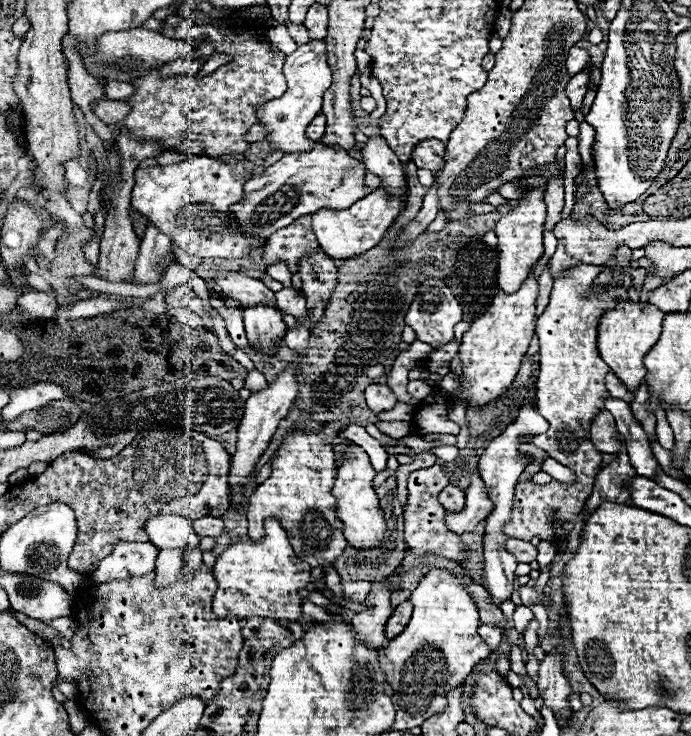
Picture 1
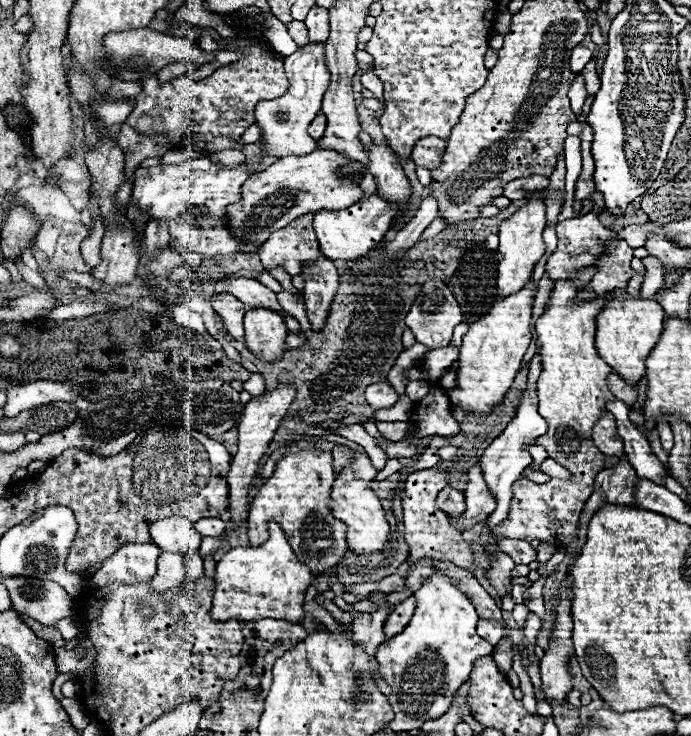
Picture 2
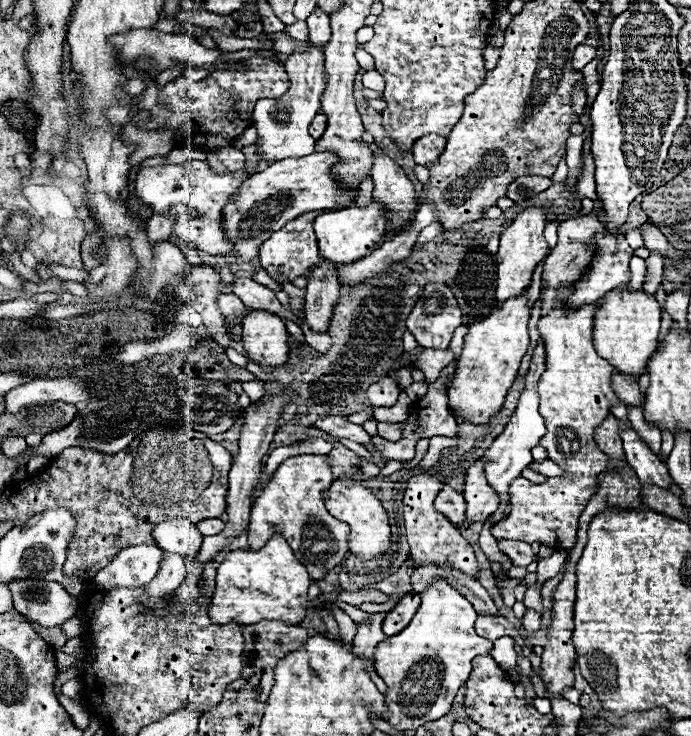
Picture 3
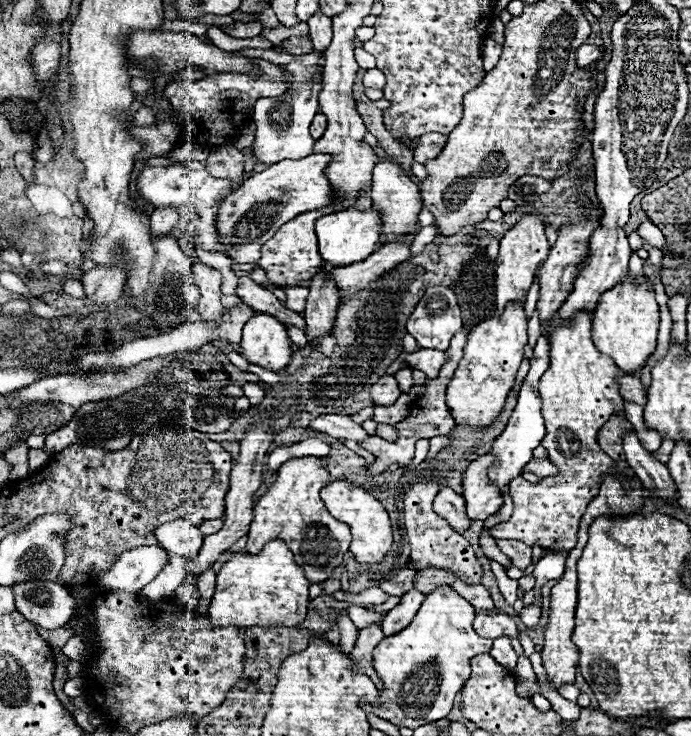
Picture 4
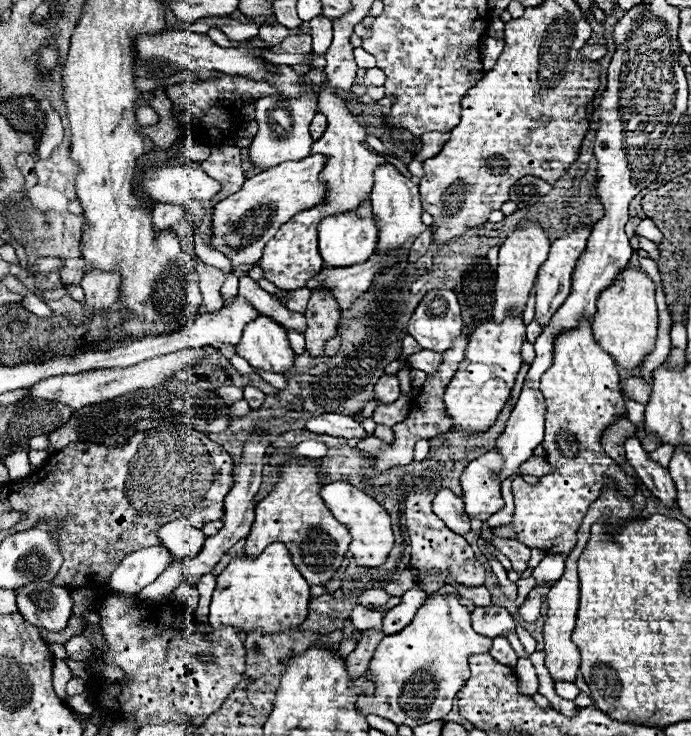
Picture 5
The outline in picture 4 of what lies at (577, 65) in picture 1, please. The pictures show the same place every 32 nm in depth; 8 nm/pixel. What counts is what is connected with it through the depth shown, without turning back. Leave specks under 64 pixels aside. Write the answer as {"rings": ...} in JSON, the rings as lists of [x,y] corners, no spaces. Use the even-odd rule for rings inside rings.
{"rings":[[[584,44],[578,48],[576,52],[576,60],[580,66],[586,66],[590,62],[596,62],[604,56],[604,48],[602,46],[592,46],[592,44]]]}

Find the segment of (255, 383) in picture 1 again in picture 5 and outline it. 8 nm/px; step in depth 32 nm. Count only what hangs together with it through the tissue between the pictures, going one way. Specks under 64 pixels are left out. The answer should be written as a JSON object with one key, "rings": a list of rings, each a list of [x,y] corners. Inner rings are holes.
{"rings":[[[246,386],[246,388],[244,388],[244,400],[248,402],[248,406],[250,406],[252,410],[260,410],[262,404],[264,404],[264,400],[266,400],[266,396],[264,396],[258,388]]]}

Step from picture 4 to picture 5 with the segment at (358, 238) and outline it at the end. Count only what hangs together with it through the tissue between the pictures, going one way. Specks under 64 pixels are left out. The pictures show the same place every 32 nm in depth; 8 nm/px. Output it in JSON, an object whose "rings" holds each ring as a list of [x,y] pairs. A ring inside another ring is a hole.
{"rings":[[[348,212],[348,214],[324,218],[318,226],[318,236],[320,236],[320,254],[324,258],[324,264],[334,266],[334,268],[348,268],[354,264],[364,264],[374,254],[376,240],[378,240],[378,228],[372,216],[358,218],[356,212]]]}

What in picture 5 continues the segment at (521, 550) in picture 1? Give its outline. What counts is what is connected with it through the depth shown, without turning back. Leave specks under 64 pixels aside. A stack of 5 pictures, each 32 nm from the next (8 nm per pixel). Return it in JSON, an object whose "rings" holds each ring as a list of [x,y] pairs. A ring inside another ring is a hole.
{"rings":[[[482,522],[482,538],[490,540],[498,548],[500,554],[504,554],[504,556],[510,558],[512,570],[516,570],[516,572],[524,572],[526,570],[526,562],[530,558],[530,548],[526,548],[524,544],[520,544],[516,540],[500,538],[500,536],[492,534],[492,528],[486,522]]]}

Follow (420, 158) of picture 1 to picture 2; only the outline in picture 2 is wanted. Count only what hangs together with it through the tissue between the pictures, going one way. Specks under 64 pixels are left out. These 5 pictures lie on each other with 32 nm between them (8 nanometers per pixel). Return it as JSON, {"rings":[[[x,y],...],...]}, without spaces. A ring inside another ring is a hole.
{"rings":[[[426,136],[426,138],[418,140],[418,144],[414,144],[414,150],[412,150],[412,158],[414,158],[416,166],[424,166],[424,168],[438,166],[444,146],[446,146],[446,140],[438,138],[438,136]]]}

